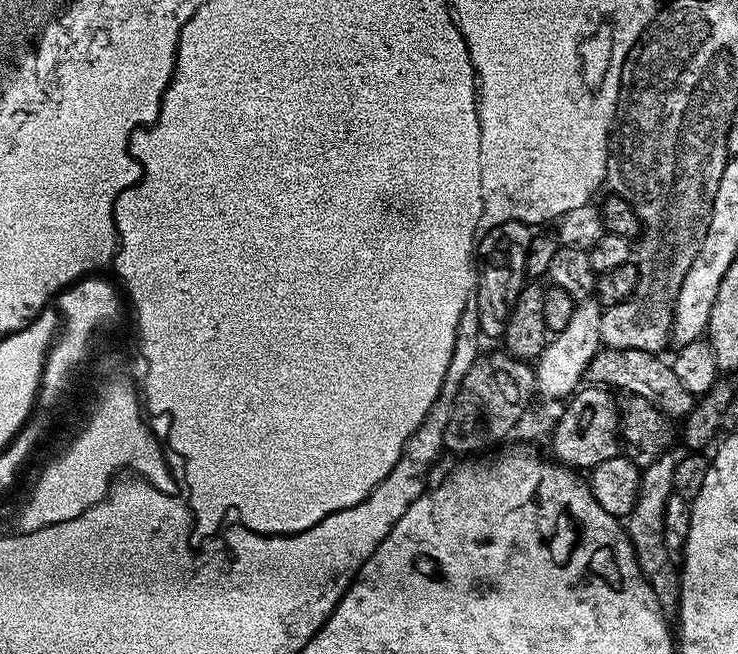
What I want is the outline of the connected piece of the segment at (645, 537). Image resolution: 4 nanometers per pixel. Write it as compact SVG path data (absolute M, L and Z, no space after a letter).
M661 454L656 461L640 473L640 485L638 496L632 507L632 512L626 518L626 531L632 549L636 555L638 566L650 584L650 590L654 590L654 598L658 598L658 606L666 614L672 614L680 606L680 570L677 561L666 550L664 541L664 515L666 514L666 502L673 496L674 466L677 462L675 455Z

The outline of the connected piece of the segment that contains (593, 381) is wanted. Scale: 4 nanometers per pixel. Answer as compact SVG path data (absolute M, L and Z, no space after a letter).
M605 347L597 352L596 357L588 363L586 380L592 386L607 386L609 389L621 388L621 393L641 396L650 402L669 418L683 418L687 416L694 403L694 397L686 386L674 374L671 363L661 358L655 352L646 350L630 350L629 348Z

